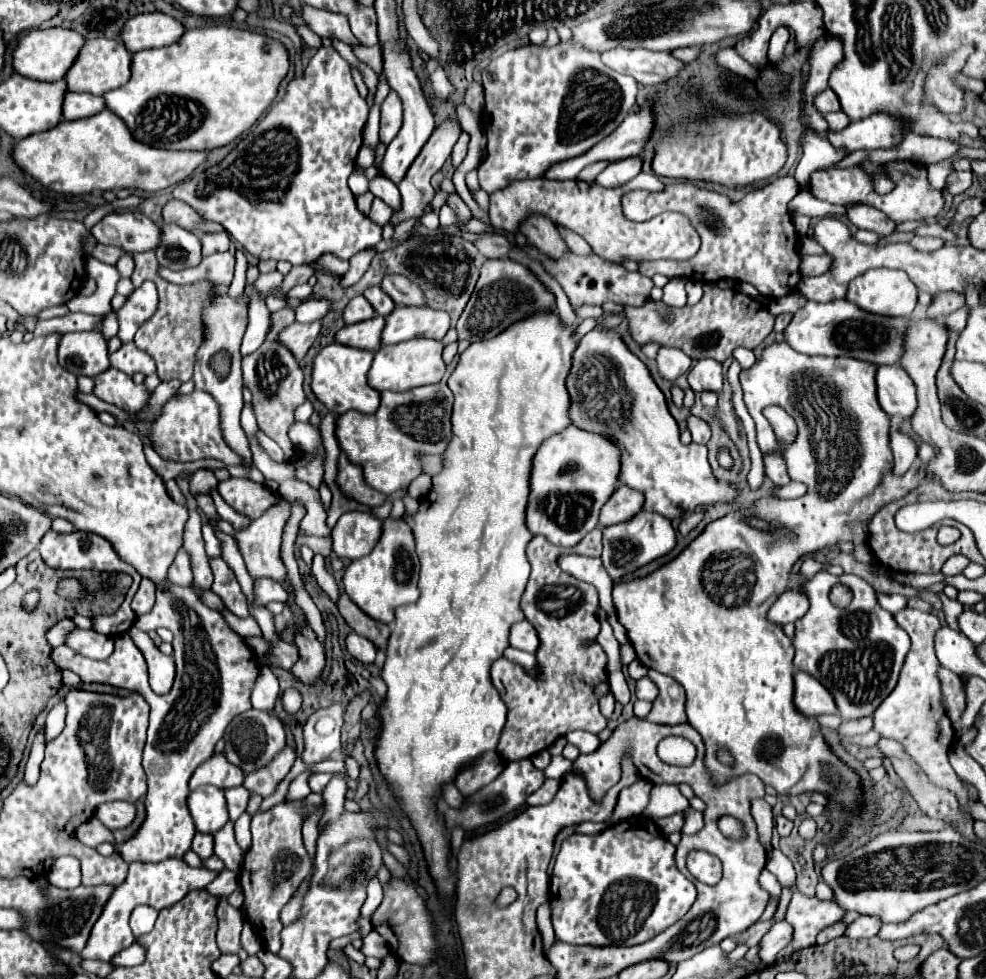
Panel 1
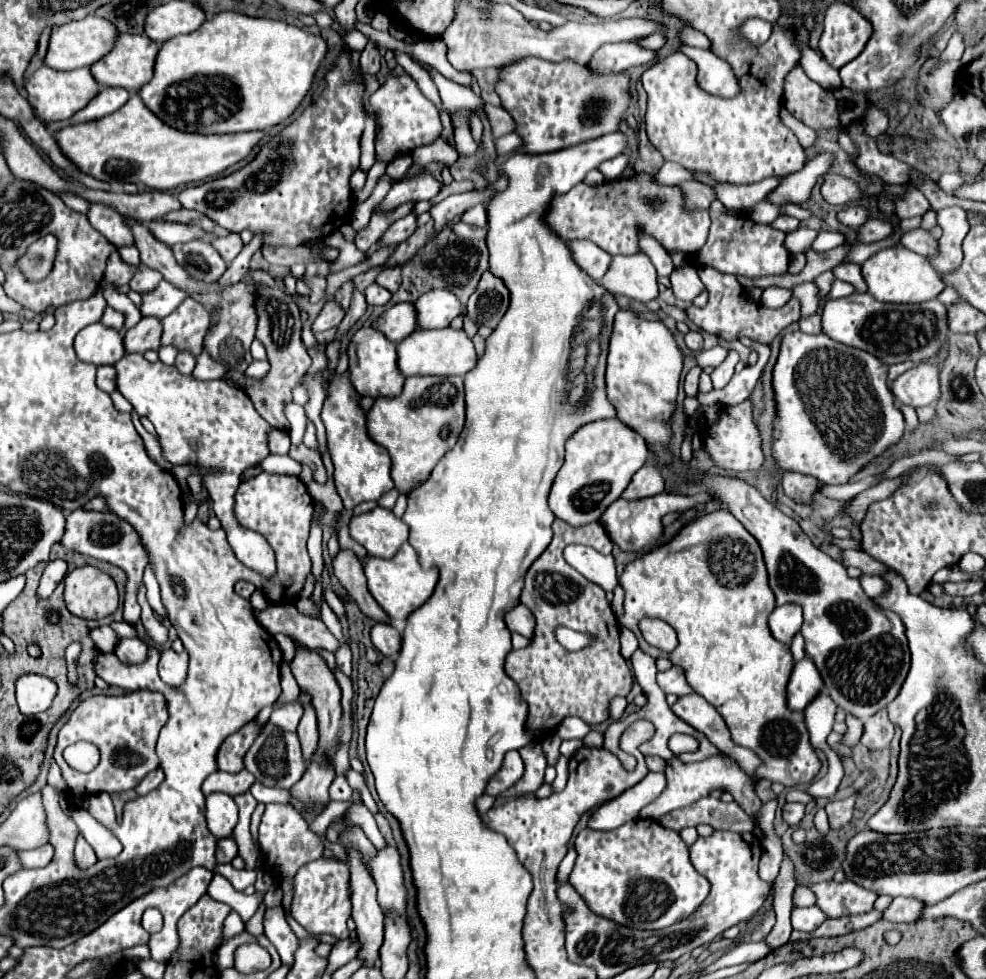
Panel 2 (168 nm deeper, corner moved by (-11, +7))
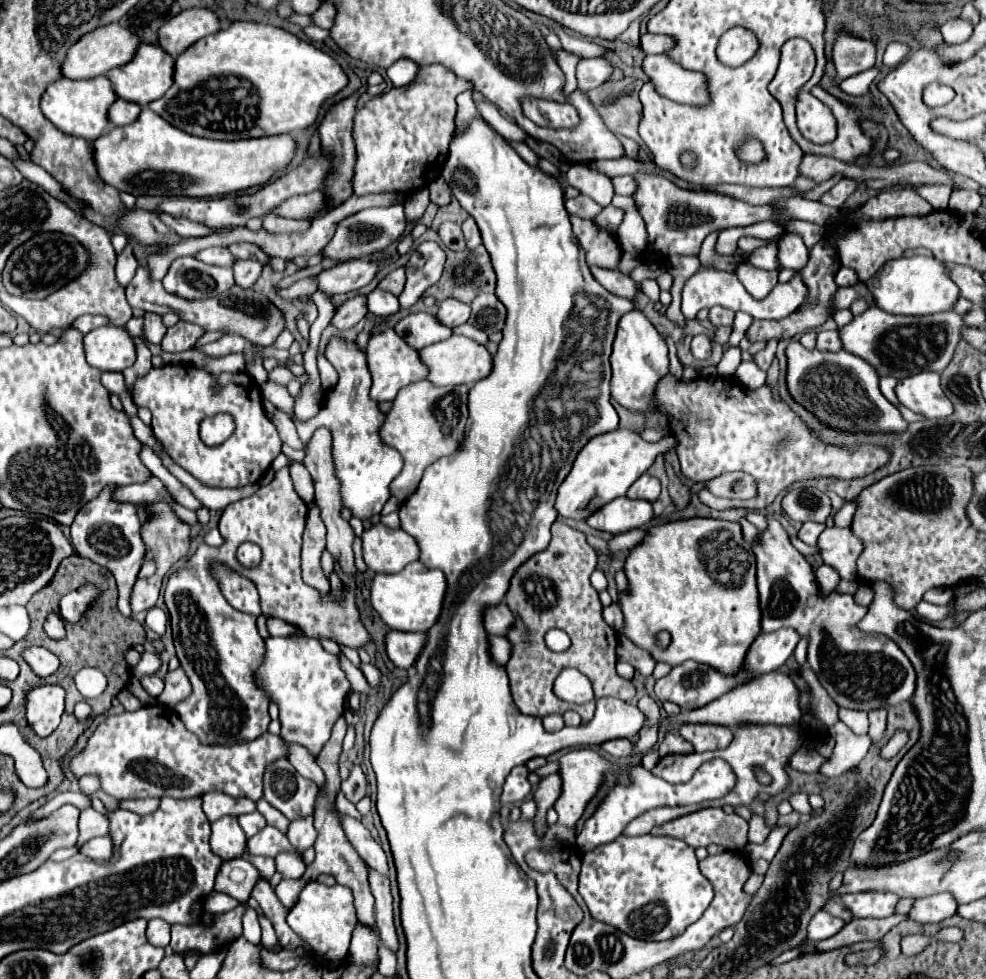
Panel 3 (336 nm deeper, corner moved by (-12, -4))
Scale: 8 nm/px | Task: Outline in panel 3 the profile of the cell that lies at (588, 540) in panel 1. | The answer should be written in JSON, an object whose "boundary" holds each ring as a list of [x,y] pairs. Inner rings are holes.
{"boundary":[[[562,522],[552,524],[552,540],[546,550],[528,558],[512,576],[510,588],[506,592],[506,604],[514,612],[516,622],[508,630],[506,638],[512,644],[510,660],[506,662],[506,674],[510,678],[510,690],[514,704],[522,714],[546,716],[564,710],[576,710],[582,722],[590,722],[596,700],[604,696],[632,700],[636,688],[630,680],[616,674],[616,642],[618,632],[610,628],[602,618],[602,604],[598,592],[588,584],[588,576],[596,568],[596,552],[588,546],[584,534]],[[550,628],[560,628],[568,632],[572,646],[564,652],[550,652],[544,642],[544,634]],[[564,668],[578,668],[594,688],[594,700],[584,704],[570,704],[560,700],[554,690],[554,678]]]}

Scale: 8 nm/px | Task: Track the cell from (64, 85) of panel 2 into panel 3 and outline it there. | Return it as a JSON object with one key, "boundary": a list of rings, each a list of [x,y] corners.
{"boundary":[[[106,76],[90,78],[90,80],[70,80],[70,78],[58,78],[54,84],[50,84],[42,96],[42,112],[46,118],[52,120],[56,128],[60,128],[66,134],[82,136],[88,142],[94,142],[100,138],[110,122],[108,122],[108,108],[116,100],[116,92],[112,88],[112,82]]]}

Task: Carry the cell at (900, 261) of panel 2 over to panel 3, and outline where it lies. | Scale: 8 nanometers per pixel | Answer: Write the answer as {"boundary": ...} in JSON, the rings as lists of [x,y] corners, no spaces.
{"boundary":[[[912,256],[912,258],[896,258],[886,262],[882,270],[866,282],[872,290],[878,306],[890,314],[906,314],[906,316],[926,316],[936,312],[952,310],[956,300],[960,298],[958,286],[952,282],[946,264],[936,260],[934,256]]]}

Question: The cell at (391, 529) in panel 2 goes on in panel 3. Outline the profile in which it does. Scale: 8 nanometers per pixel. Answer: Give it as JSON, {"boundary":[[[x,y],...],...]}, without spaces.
{"boundary":[[[376,524],[364,530],[362,548],[364,562],[372,572],[394,574],[420,558],[420,548],[414,536],[410,536],[402,528],[392,530],[384,524]]]}

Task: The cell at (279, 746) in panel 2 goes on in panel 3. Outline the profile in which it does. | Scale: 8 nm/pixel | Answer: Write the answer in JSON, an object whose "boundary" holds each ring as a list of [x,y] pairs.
{"boundary":[[[286,758],[268,766],[264,774],[264,800],[278,808],[288,820],[312,816],[316,810],[316,796],[316,786],[300,778]]]}

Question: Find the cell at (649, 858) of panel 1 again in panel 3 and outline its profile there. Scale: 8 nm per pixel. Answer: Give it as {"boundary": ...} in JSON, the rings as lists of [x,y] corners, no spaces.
{"boundary":[[[618,836],[610,844],[602,844],[582,858],[582,872],[580,872],[580,888],[592,918],[612,924],[624,934],[640,940],[670,940],[674,936],[680,936],[692,922],[696,922],[702,912],[708,908],[708,904],[714,898],[712,884],[700,874],[698,870],[698,858],[694,854],[694,848],[686,842],[670,836]]]}

